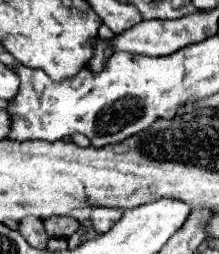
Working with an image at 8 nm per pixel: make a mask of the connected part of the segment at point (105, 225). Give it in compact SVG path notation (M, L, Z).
M92 208L92 214L90 214L92 228L96 234L108 232L120 218L122 218L120 208Z

